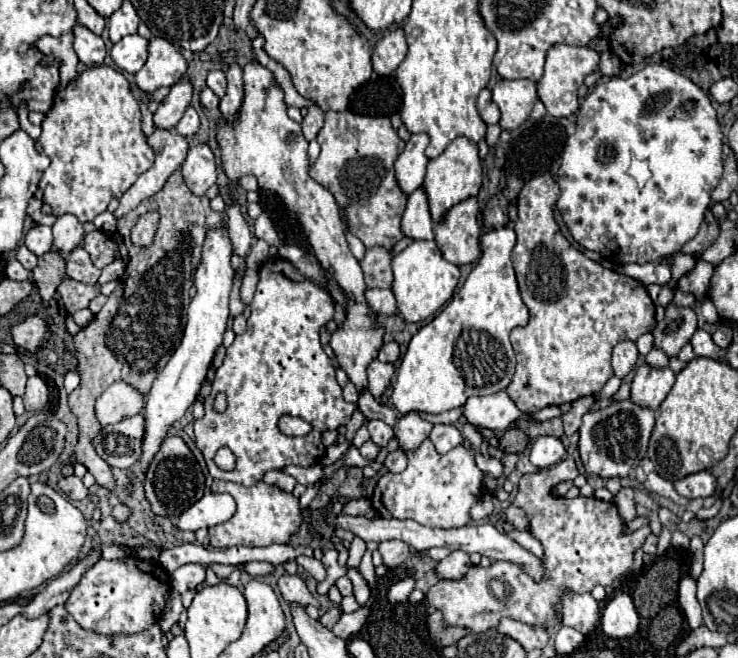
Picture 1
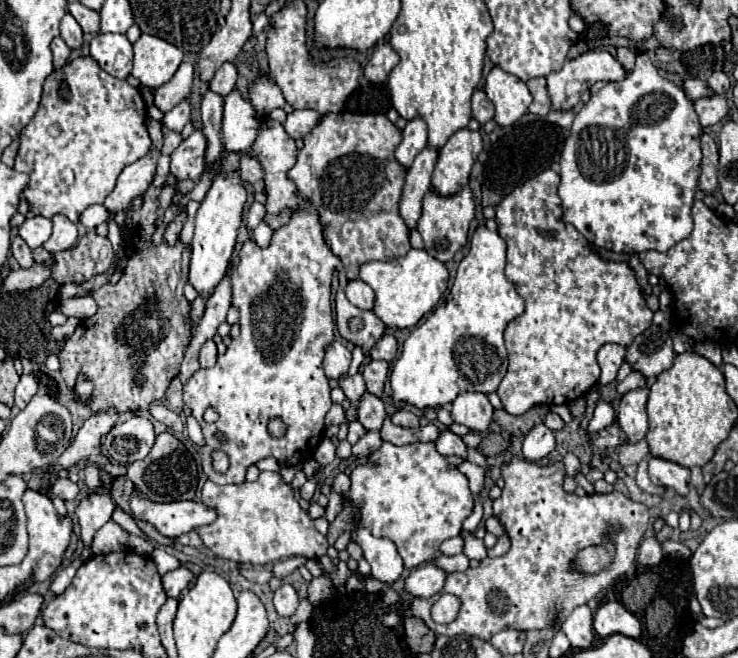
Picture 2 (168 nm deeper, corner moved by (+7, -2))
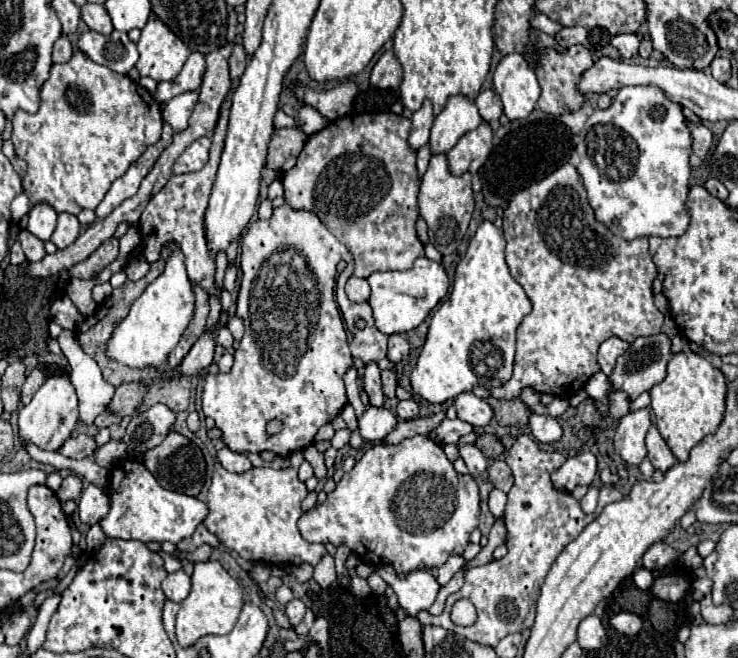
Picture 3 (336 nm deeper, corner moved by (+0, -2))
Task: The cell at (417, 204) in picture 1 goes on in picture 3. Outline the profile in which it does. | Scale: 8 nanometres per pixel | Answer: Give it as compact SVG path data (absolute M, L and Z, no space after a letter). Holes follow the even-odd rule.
M451 96L441 110L441 114L435 116L433 128L431 128L431 152L447 152L455 146L455 142L475 130L481 124L481 116L477 112L477 106L467 96Z

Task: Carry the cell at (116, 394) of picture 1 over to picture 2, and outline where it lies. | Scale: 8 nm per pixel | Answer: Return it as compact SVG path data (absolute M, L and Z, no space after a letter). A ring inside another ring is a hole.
M106 408L102 412L94 412L78 430L74 442L66 448L66 452L58 458L56 466L50 471L52 474L60 471L60 468L70 468L74 466L78 460L88 458L96 464L100 464L102 468L106 468L106 472L114 474L114 476L124 476L124 468L122 466L112 466L112 462L106 456L100 456L100 438L104 434L108 434L116 422L120 418L120 412L116 408Z

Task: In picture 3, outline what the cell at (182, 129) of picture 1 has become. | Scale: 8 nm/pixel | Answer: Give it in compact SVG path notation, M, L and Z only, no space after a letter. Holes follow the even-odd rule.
M183 92L173 100L167 100L163 106L163 122L167 122L173 132L181 132L187 128L187 120L199 100L199 92Z

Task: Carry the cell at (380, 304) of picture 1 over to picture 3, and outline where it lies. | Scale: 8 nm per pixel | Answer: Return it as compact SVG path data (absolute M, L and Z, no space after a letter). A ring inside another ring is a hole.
M351 276L345 284L345 292L347 292L347 298L353 300L353 302L367 302L369 300L369 284L365 278L355 278Z

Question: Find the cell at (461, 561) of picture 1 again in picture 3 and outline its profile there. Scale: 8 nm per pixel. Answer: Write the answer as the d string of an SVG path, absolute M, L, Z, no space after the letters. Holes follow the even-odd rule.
M379 566L375 572L395 590L399 606L409 616L417 616L421 610L429 610L435 602L439 584L427 570L415 570L405 576L397 576L391 566Z

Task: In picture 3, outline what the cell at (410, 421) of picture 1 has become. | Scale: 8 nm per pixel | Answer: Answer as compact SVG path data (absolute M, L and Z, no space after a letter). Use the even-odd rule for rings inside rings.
M399 400L397 404L397 416L401 420L413 420L419 416L419 406L415 400Z

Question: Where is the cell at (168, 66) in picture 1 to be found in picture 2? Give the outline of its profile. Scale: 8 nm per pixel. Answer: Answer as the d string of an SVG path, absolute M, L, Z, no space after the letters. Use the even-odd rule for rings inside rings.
M142 34L134 44L132 76L148 88L166 84L182 64L182 50L150 34Z

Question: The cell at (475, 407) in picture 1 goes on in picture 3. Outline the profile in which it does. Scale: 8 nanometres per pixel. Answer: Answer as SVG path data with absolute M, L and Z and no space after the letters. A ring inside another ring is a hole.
M463 392L461 396L457 396L455 408L457 408L457 416L473 426L487 426L489 420L493 418L491 406L471 392Z

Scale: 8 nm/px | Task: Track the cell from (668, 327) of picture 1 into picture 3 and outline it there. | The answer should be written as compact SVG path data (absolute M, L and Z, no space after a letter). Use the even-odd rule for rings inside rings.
M665 334L637 338L635 342L631 342L629 350L617 358L617 364L615 364L613 372L607 376L609 382L611 382L609 394L621 390L629 396L629 400L635 400L639 394L649 392L655 384L659 384L665 378L665 368L667 368L667 362L671 358L669 346L671 346L671 340Z

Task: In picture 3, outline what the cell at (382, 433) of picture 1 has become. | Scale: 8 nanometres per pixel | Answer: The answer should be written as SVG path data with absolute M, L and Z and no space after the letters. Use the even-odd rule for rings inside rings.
M377 362L365 364L363 386L365 386L365 392L369 394L371 406L383 406L385 396L383 396L383 390L381 390L381 370L379 370Z

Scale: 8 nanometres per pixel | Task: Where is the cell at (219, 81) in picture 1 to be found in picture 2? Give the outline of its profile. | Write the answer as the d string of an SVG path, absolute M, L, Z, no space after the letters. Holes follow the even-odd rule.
M226 62L218 68L218 72L214 74L214 80L210 80L210 90L218 92L220 96L228 96L234 84L236 84L236 68L230 62Z

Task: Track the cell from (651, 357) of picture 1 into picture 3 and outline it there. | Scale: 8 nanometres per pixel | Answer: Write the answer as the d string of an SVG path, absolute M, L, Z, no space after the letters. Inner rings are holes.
M615 392L611 396L611 408L609 408L609 414L613 420L621 420L621 416L625 416L629 412L629 404L631 400L627 398L627 394L623 392Z

